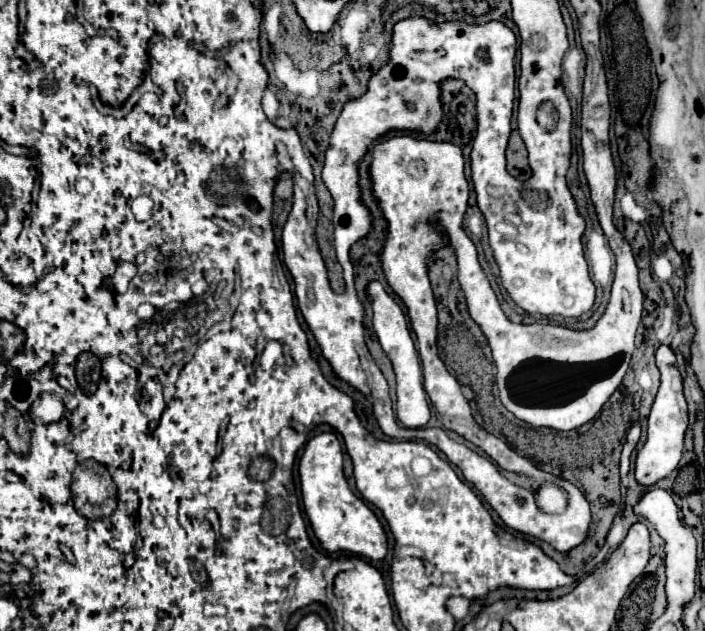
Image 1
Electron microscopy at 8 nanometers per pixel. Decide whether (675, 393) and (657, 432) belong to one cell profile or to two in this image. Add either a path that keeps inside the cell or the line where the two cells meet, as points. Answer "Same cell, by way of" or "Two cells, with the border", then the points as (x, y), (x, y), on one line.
Same cell, by way of (664, 414)

